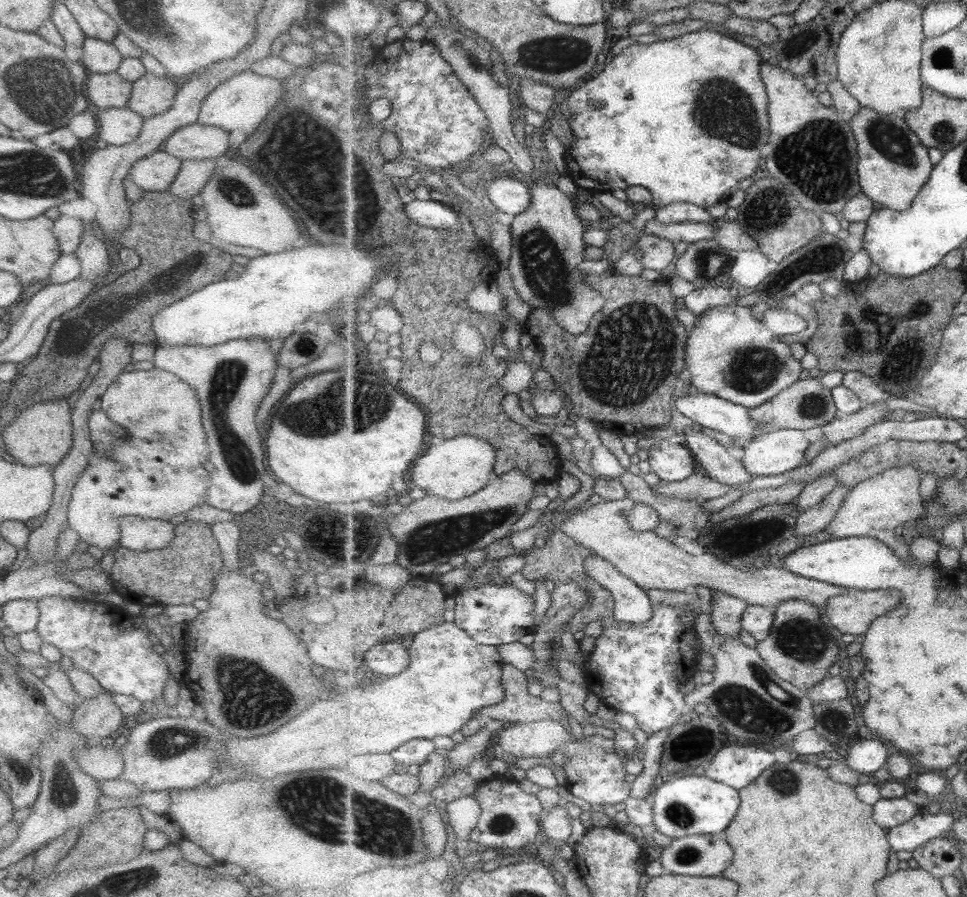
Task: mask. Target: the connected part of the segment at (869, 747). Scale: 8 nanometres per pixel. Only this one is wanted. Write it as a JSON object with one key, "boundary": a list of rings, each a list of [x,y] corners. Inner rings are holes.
{"boundary":[[[865,735],[850,748],[847,764],[860,774],[873,774],[890,762],[890,748],[884,740]]]}

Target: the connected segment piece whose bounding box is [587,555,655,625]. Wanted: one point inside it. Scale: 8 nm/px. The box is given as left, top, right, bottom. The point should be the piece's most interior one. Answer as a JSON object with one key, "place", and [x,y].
{"place":[634,606]}

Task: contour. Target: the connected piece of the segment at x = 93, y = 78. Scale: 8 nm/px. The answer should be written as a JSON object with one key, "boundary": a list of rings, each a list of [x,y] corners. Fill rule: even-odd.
{"boundary":[[[117,72],[92,73],[87,78],[86,96],[100,110],[126,108],[133,84],[121,78]]]}

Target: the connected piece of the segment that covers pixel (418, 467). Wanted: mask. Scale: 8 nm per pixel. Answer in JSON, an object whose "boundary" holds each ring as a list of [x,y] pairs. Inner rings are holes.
{"boundary":[[[462,435],[427,448],[425,456],[415,462],[413,478],[430,495],[450,501],[469,498],[484,490],[497,474],[499,454],[490,441],[474,435]]]}

